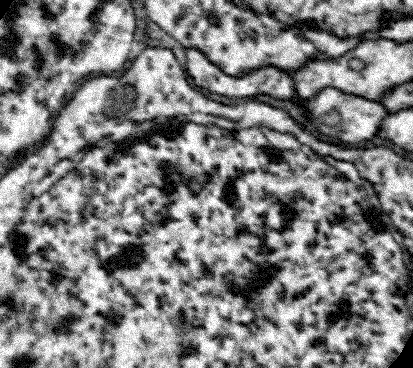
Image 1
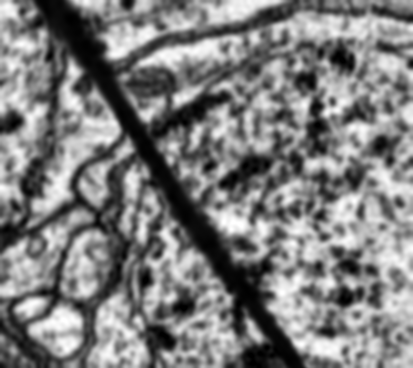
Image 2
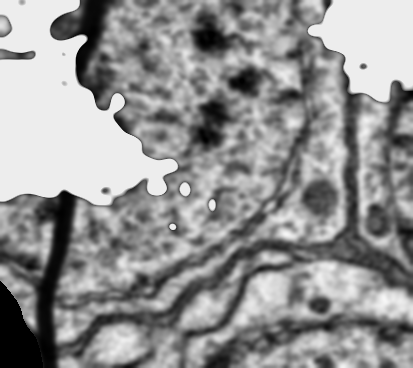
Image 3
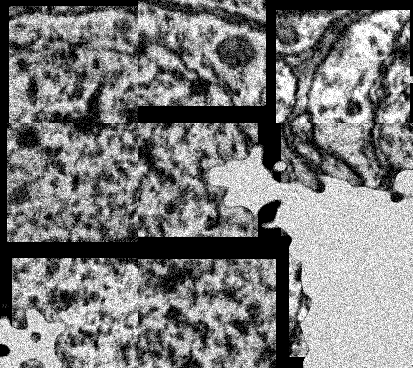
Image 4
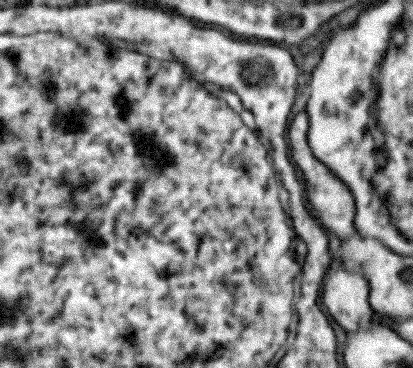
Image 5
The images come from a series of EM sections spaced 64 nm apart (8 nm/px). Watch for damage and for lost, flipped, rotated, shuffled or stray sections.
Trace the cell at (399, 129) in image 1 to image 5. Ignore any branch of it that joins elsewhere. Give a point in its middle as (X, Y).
(372, 353)

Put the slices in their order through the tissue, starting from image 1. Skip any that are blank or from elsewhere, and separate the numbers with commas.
1, 2, 4, 3, 5

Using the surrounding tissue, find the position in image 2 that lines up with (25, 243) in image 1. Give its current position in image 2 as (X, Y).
(342, 66)

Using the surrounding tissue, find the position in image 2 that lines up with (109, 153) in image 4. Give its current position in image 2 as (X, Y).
(295, 166)

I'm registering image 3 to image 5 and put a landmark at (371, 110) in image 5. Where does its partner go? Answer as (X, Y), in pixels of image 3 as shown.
(310, 322)

